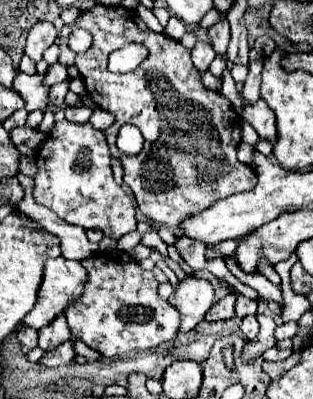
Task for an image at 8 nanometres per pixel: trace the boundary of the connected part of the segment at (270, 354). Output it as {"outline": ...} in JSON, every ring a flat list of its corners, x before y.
{"outline":[[275,346,273,349,268,349,265,351,262,357,265,361,276,362,280,359,287,359,291,353,293,353,291,349,279,349,277,346]]}

